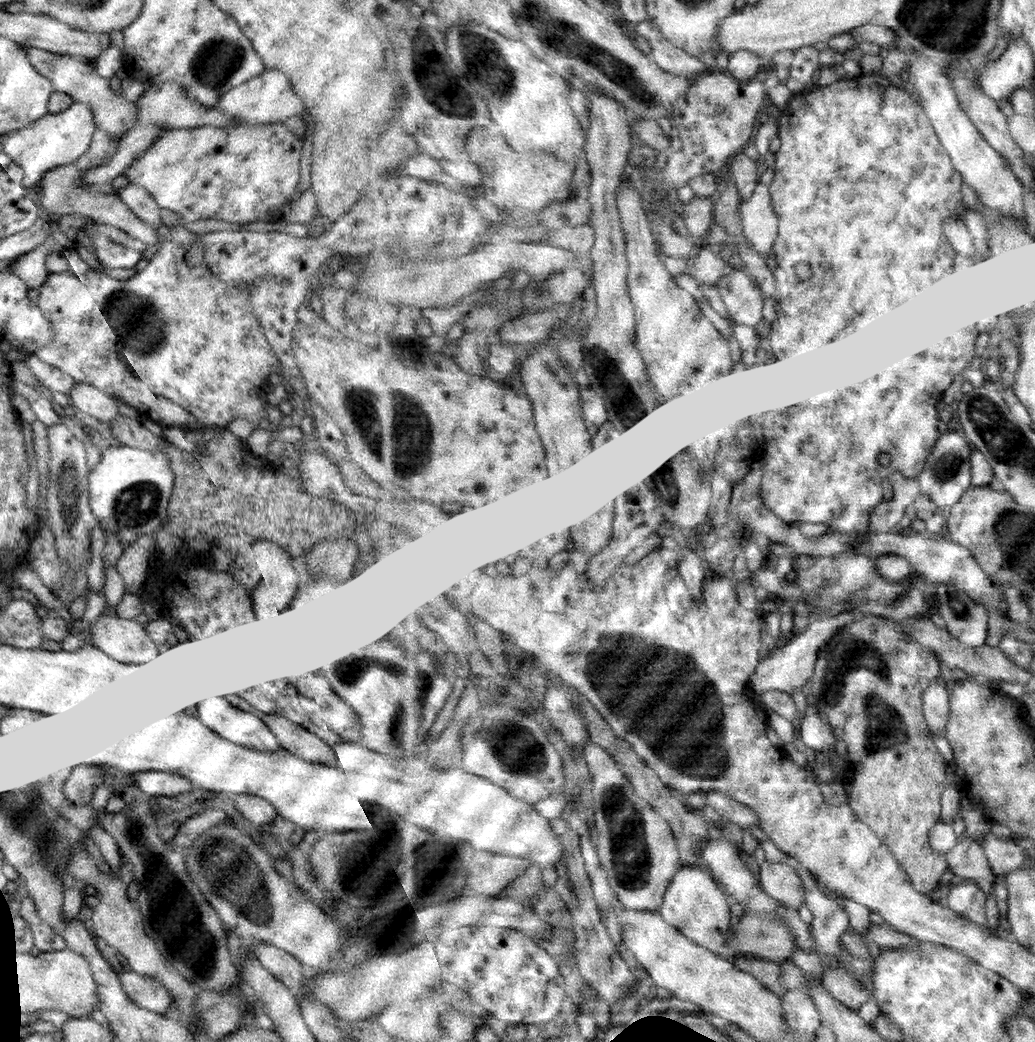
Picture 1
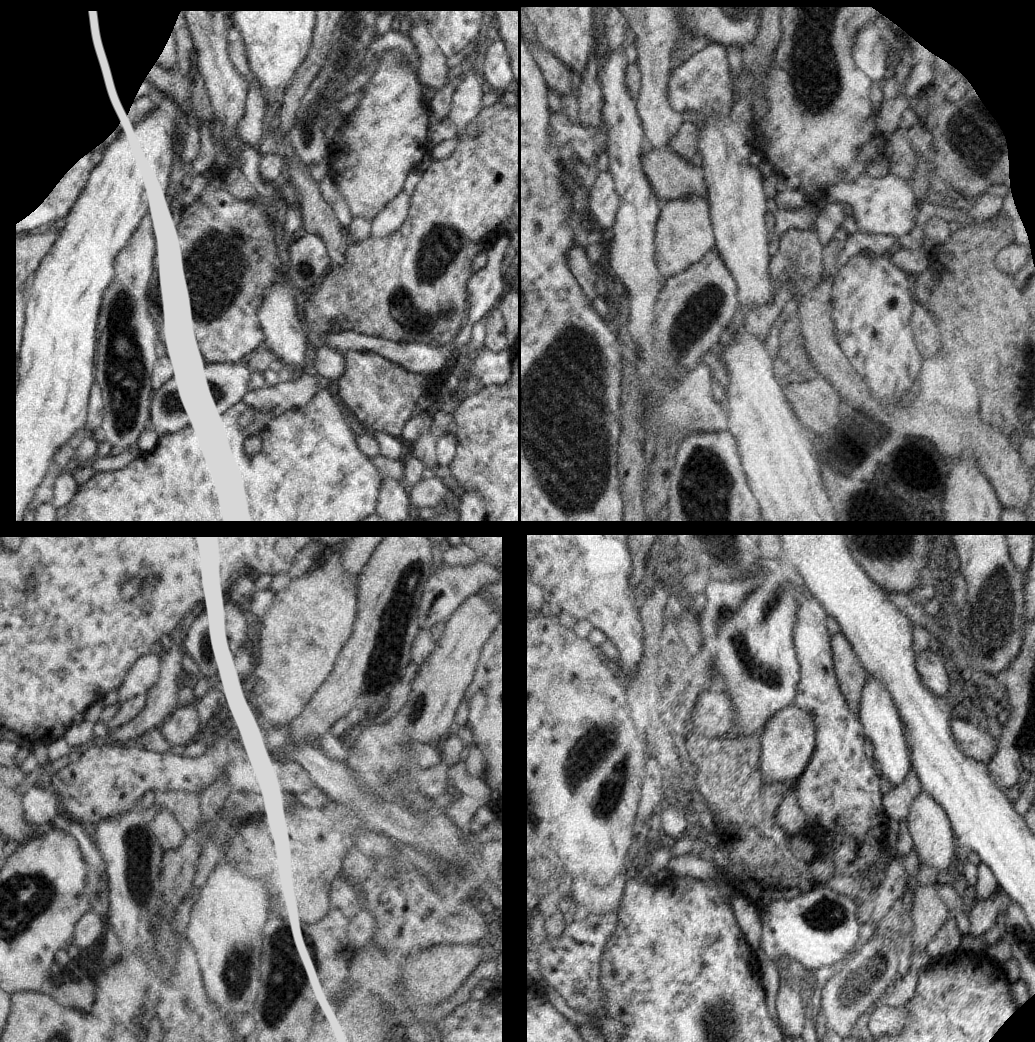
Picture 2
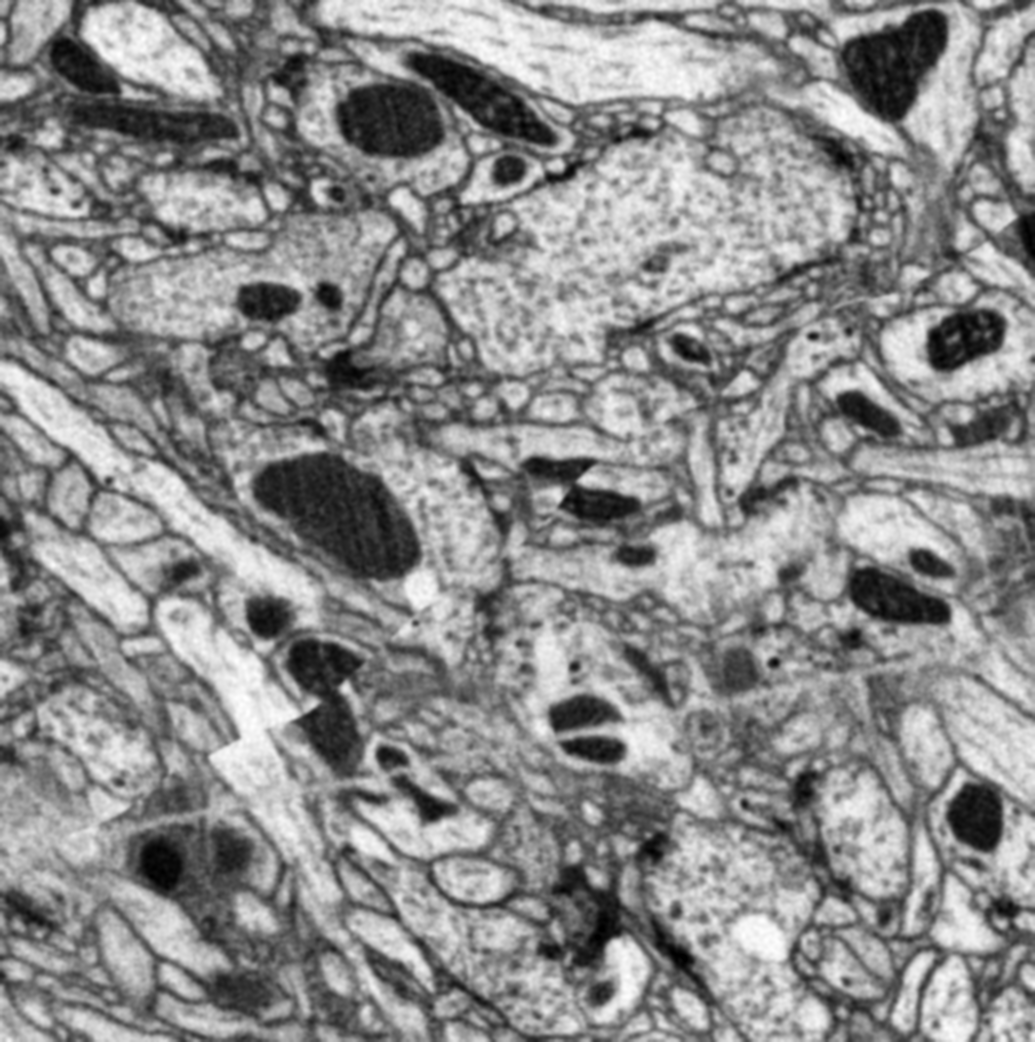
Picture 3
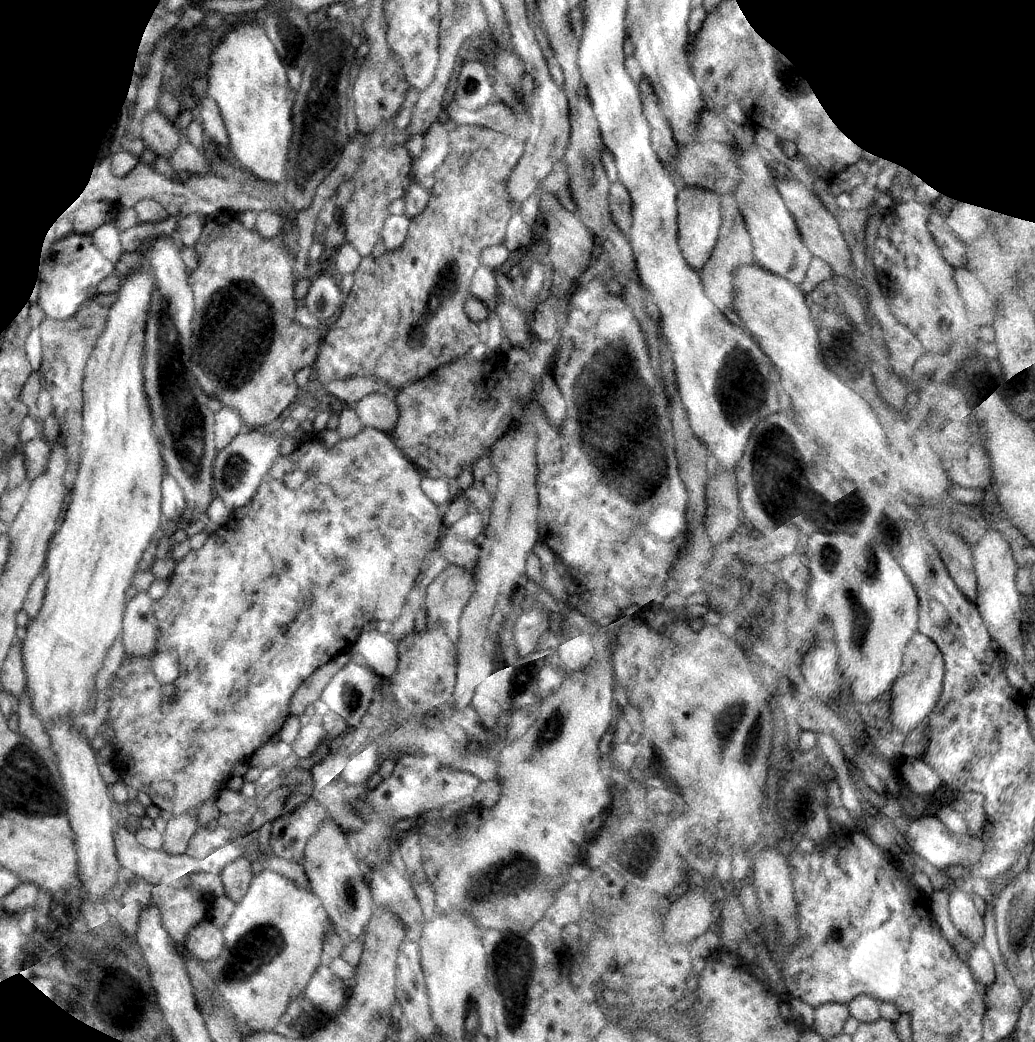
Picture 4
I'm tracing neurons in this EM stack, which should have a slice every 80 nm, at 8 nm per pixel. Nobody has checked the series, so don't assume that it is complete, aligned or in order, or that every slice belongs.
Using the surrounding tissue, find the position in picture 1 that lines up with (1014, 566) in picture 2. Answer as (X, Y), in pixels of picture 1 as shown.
(258, 934)

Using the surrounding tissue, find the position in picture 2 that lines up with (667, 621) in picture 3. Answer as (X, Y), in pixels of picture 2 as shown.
(441, 785)

